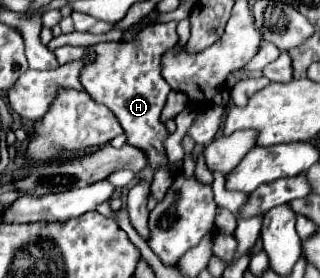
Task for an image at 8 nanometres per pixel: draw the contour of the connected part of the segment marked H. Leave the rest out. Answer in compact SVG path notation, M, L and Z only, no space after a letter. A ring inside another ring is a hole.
M177 22L153 24L153 26L143 28L133 40L99 42L93 46L61 46L53 52L59 64L83 60L87 54L93 54L93 60L89 60L83 66L83 88L97 104L107 106L117 116L117 120L121 122L121 128L125 130L127 142L131 146L153 152L147 156L149 156L149 166L159 168L151 184L151 192L157 200L163 198L165 190L173 182L171 172L165 170L167 160L165 160L165 150L163 150L163 140L169 134L159 120L161 110L165 106L165 98L169 94L169 84L161 78L159 62L161 62L161 56L179 40L175 26Z

